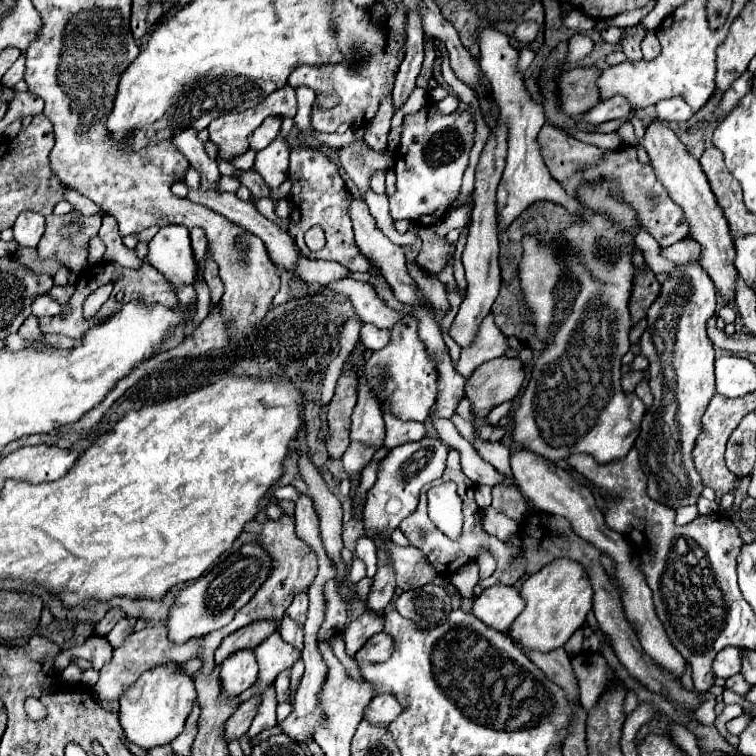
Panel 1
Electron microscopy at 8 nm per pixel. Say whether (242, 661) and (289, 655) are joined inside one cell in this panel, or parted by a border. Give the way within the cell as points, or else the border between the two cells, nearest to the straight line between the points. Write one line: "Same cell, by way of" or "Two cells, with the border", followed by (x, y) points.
Two cells, with the border (238, 697), (243, 692), (246, 692), (248, 691), (248, 689), (251, 689), (258, 678), (258, 664), (255, 660), (253, 649)

